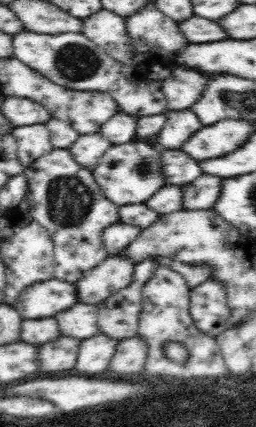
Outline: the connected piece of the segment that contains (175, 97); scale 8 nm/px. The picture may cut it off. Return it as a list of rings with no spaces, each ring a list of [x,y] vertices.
[[[172,66],[172,75],[162,82],[162,92],[166,94],[170,110],[190,108],[202,94],[206,76],[199,71]]]

